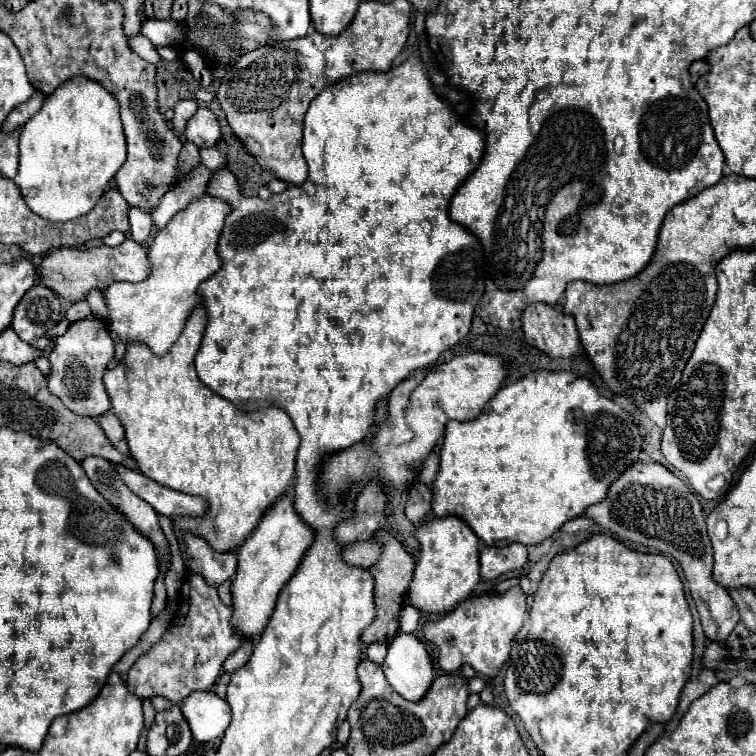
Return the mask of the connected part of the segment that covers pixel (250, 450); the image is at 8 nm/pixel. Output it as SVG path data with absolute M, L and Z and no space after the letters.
M198 305L186 319L182 335L166 355L154 355L148 347L144 347L144 343L130 341L118 367L106 371L104 385L112 401L112 413L120 417L126 429L130 455L136 459L140 471L160 485L204 497L210 503L206 519L176 519L172 523L174 531L202 535L216 551L232 551L250 537L250 531L258 525L266 507L270 507L278 495L290 491L288 487L294 477L300 435L282 407L266 407L256 413L248 413L210 391L210 387L198 379L194 357L200 349L204 327L206 309L204 305Z

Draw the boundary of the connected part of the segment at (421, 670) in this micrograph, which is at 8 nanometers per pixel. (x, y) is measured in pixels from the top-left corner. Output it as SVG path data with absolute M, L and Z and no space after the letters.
M396 633L388 643L382 669L392 689L408 701L420 701L434 681L434 669L426 647L408 633Z

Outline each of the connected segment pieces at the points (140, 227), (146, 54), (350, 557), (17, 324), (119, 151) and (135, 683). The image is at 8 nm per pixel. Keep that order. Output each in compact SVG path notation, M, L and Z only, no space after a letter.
M130 207L130 233L132 239L138 243L146 243L152 231L152 209L140 209L140 207Z
M138 35L138 37L130 39L128 43L130 43L130 47L132 47L144 61L148 61L148 63L152 63L156 65L156 67L158 67L158 64L162 61L156 47L154 47L144 35Z
M374 539L368 541L356 541L350 543L342 549L342 561L350 567L370 567L378 561L380 557L380 543L376 543Z
M34 285L14 309L12 329L26 343L46 335L60 321L60 301L44 285Z
M78 75L50 93L42 103L42 109L20 129L20 167L14 183L20 187L26 205L36 215L48 221L72 221L86 215L98 203L98 199L108 189L108 183L122 167L124 159L126 139L122 131L118 101L96 81Z
M190 571L180 587L178 611L168 631L156 645L136 659L128 671L128 689L140 699L162 695L174 703L180 703L192 691L208 691L216 683L222 663L240 647L240 643L242 637L232 625L232 607L220 601L216 587L210 587L202 575Z

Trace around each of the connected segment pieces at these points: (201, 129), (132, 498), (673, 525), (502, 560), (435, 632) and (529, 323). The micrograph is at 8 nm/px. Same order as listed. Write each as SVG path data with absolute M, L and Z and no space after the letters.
M198 107L194 117L186 123L186 141L194 143L198 149L214 147L220 139L220 123L214 117L214 113L206 107Z
M88 457L82 461L82 467L92 481L92 485L108 499L118 511L122 511L138 531L142 531L156 547L158 553L164 553L168 543L158 525L158 513L138 495L134 495L126 483L122 483L120 475L114 471L112 463L98 457Z
M634 463L618 481L610 485L608 497L586 509L586 515L592 517L604 531L652 547L660 553L670 553L680 565L690 583L690 593L696 603L704 633L710 641L722 643L726 635L740 621L738 609L728 595L728 589L718 585L712 577L712 545L706 533L704 513L698 497L678 479L672 471L658 463Z
M512 543L508 547L488 547L480 549L480 577L484 581L496 579L504 573L522 569L528 561L528 549L522 543Z
M512 587L504 595L482 593L480 597L476 597L476 603L472 599L466 599L448 615L438 617L436 621L424 621L422 631L428 641L436 643L440 651L438 665L442 669L448 669L446 673L456 673L456 669L468 663L476 669L476 673L494 679L500 673L502 665L508 661L510 641L526 619L526 595L520 587Z
M532 303L522 311L522 331L530 345L538 347L540 351L548 353L550 357L574 357L580 349L578 345L578 331L574 325L574 317L566 315L560 305L548 303Z

